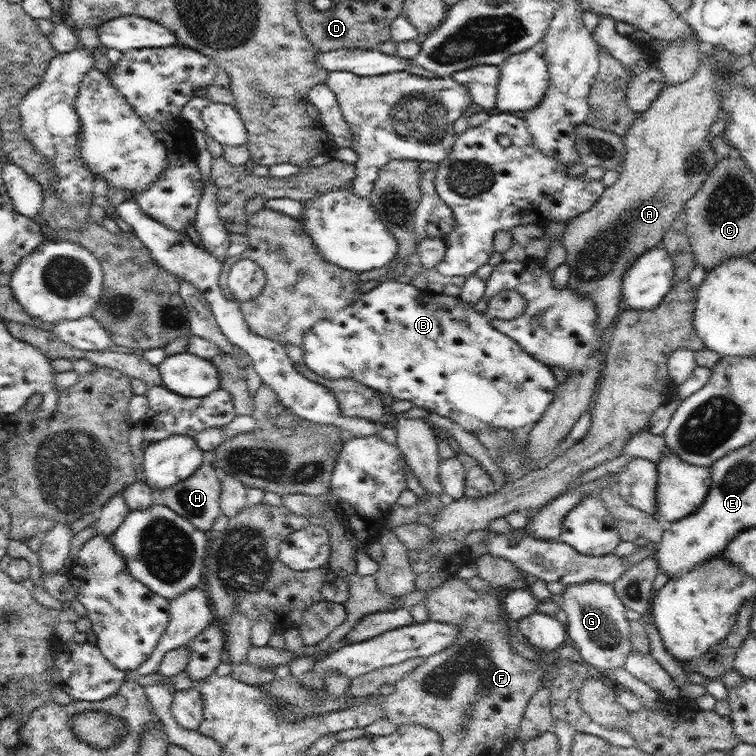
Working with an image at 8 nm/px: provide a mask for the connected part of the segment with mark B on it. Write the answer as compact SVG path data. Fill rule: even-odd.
M391 275L390 281L381 280L374 289L362 293L352 305L344 308L333 320L322 320L312 325L312 328L306 331L302 350L304 352L305 365L324 378L330 380L338 380L340 378L350 378L358 380L360 384L368 386L380 392L381 395L391 395L394 399L410 400L418 408L426 408L430 412L440 414L451 418L452 422L459 424L466 432L477 435L480 430L516 430L516 428L524 428L524 426L533 426L538 420L544 416L544 412L548 410L556 388L559 384L552 373L551 367L540 360L536 360L518 344L512 340L510 336L506 336L503 332L497 331L491 324L491 321L476 311L474 305L464 303L460 296L448 296L444 293L432 293L428 290L419 289L410 284L407 279L396 279Z

